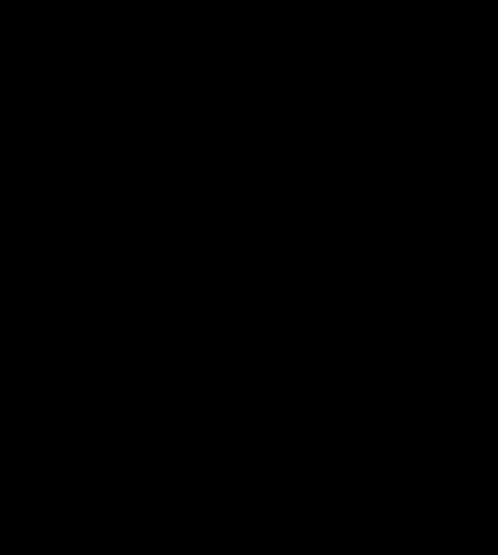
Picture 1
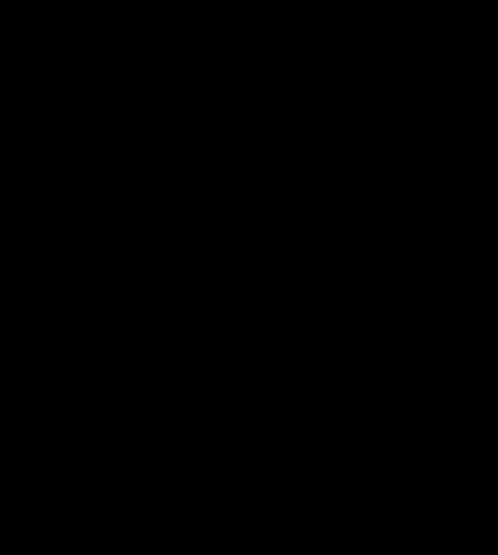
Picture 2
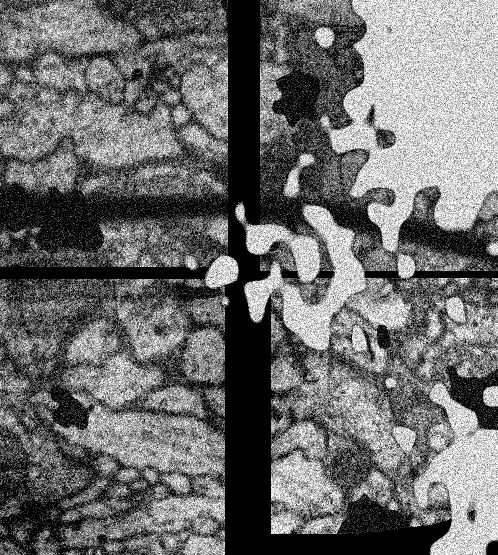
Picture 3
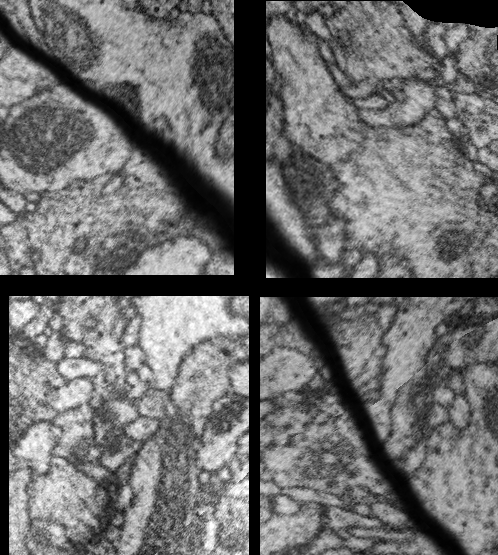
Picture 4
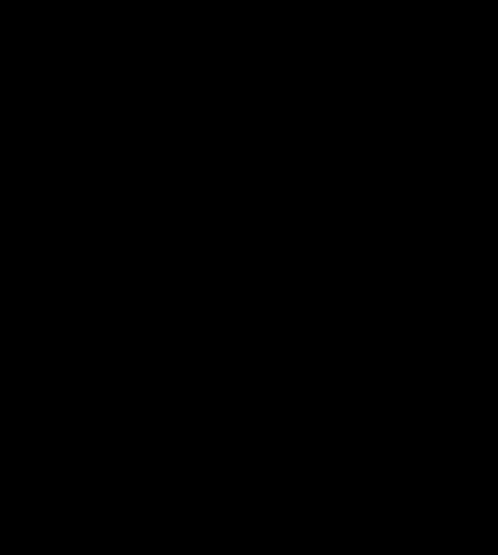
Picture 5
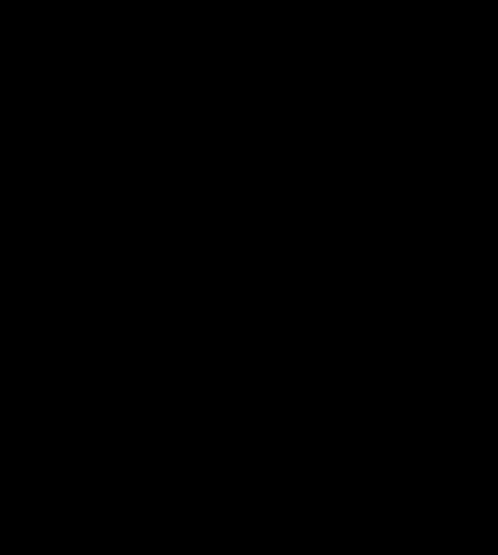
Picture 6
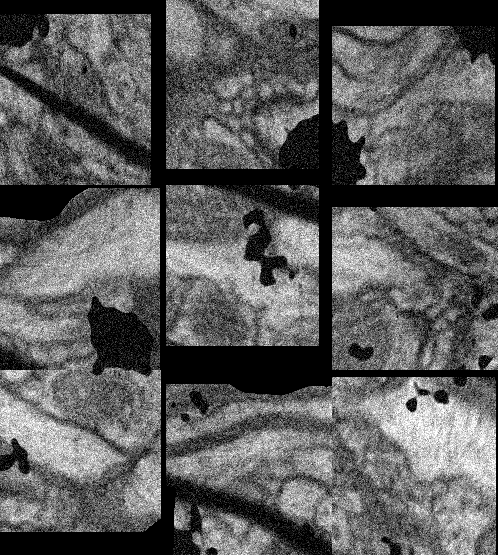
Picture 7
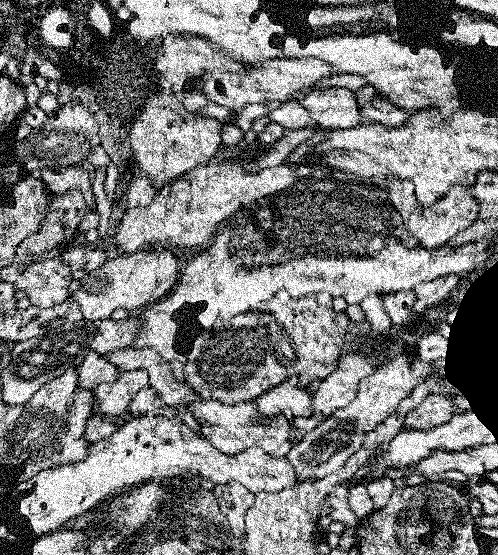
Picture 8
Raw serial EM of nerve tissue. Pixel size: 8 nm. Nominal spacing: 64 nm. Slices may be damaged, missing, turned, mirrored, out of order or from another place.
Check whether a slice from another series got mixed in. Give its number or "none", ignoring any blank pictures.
4

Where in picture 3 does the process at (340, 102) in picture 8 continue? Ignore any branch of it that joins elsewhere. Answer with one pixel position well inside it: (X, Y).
(48, 69)

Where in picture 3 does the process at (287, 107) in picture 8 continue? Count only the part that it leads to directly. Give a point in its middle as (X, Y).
(100, 75)

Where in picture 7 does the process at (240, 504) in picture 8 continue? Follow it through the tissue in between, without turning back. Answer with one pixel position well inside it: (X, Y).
(391, 150)

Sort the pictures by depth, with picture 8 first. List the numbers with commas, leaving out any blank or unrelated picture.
8, 7, 3

